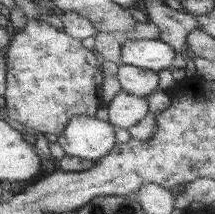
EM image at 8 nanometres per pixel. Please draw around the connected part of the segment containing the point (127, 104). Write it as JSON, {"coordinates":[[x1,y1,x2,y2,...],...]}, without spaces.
{"coordinates":[[124,89,108,104,109,121,127,130,145,119,149,112,148,97,138,97]]}

